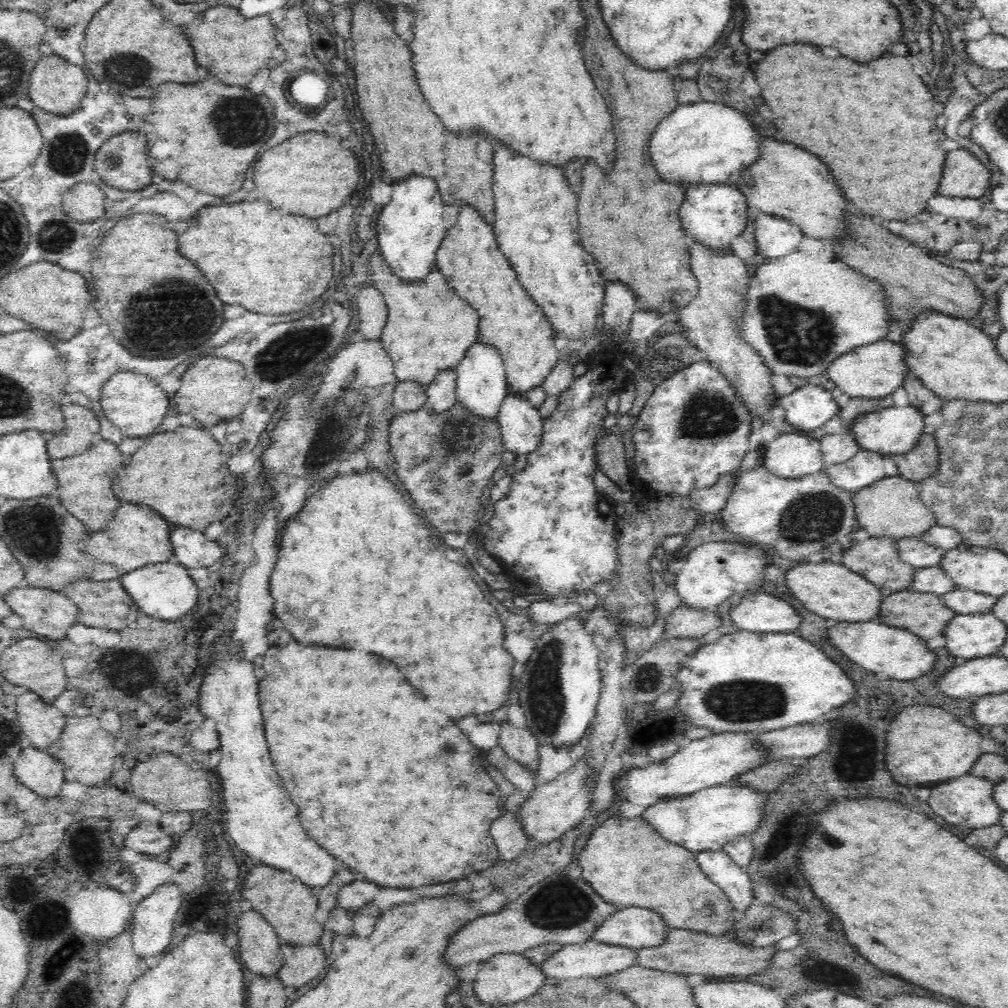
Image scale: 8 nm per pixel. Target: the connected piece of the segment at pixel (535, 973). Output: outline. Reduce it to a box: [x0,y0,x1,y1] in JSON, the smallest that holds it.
[473,953,547,1005]

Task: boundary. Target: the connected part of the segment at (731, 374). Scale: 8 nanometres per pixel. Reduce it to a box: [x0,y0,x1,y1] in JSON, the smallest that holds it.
[679,242,780,419]

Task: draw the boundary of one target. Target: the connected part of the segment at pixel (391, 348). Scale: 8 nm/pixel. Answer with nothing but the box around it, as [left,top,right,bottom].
[369,250,479,388]

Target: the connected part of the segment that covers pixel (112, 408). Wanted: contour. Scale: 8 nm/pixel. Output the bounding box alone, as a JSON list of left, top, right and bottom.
[100,372,170,436]

